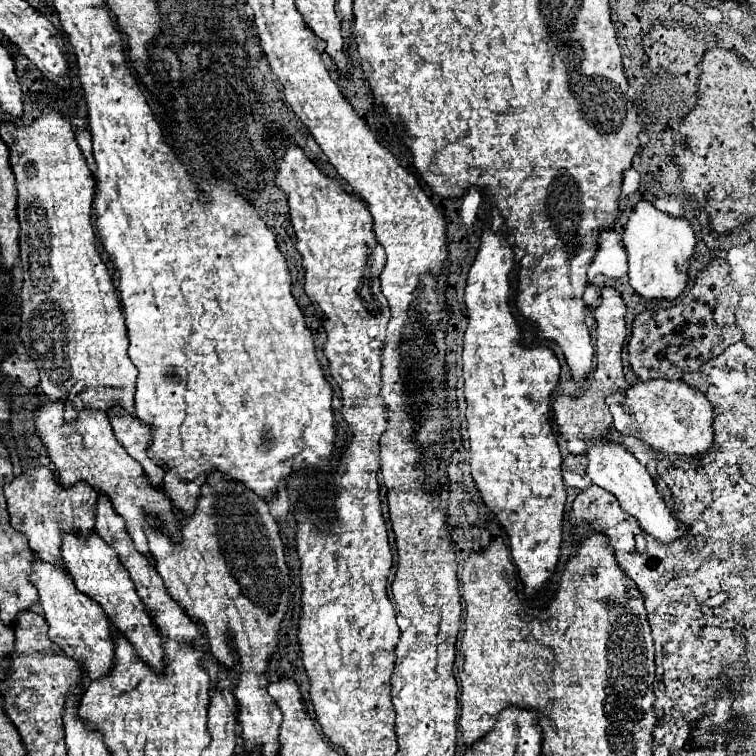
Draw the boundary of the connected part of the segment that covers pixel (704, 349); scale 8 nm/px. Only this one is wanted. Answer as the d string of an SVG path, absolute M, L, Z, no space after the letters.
M712 258L698 272L692 288L682 298L648 308L634 318L632 336L628 340L628 362L640 380L678 380L742 340L742 332L734 320L736 294L730 292L730 282L728 262L724 258Z

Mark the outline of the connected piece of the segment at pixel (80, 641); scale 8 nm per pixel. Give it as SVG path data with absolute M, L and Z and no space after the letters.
M34 554L34 560L32 560L30 582L38 590L40 606L44 610L44 618L50 626L48 638L54 644L58 644L70 658L78 660L86 668L86 674L90 680L108 674L112 668L112 658L114 658L112 650L114 648L110 644L110 620L108 620L104 608L74 586L68 570L64 570L52 562L44 562L38 554Z

